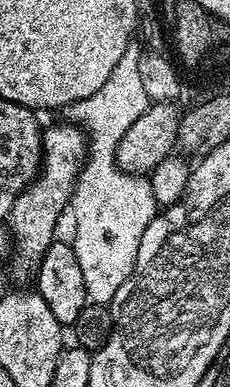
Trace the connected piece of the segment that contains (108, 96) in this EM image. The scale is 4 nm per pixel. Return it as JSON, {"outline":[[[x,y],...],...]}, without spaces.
{"outline":[[[131,49],[116,61],[116,69],[108,76],[108,81],[92,93],[92,97],[81,99],[78,103],[71,103],[68,114],[74,118],[73,122],[88,133],[88,146],[86,148],[85,162],[78,180],[74,186],[72,200],[72,215],[74,211],[74,239],[72,246],[76,253],[76,261],[80,261],[80,273],[84,276],[84,289],[86,298],[91,303],[108,305],[116,297],[116,289],[124,285],[134,274],[136,253],[140,249],[140,237],[144,237],[144,229],[158,214],[160,205],[152,193],[152,185],[145,174],[130,174],[119,167],[115,155],[121,138],[134,121],[151,104],[144,93],[144,85],[140,85],[140,65],[138,64],[139,52]]]}

